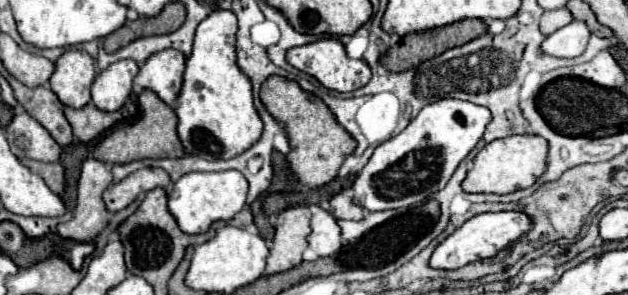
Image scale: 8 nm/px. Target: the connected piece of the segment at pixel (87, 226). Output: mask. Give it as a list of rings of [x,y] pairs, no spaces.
[[[88,158],[82,164],[74,216],[68,222],[58,224],[58,234],[62,238],[76,242],[90,242],[108,224],[110,212],[102,202],[102,192],[110,184],[112,184],[112,174],[108,164],[96,158]]]

